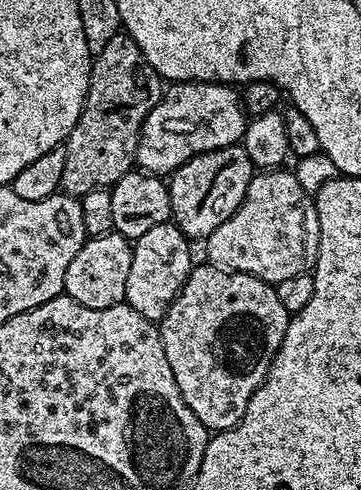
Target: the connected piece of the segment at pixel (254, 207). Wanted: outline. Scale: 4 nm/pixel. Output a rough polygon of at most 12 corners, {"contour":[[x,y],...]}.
{"contour":[[262,170],[205,259],[276,286],[313,269],[314,196]]}

